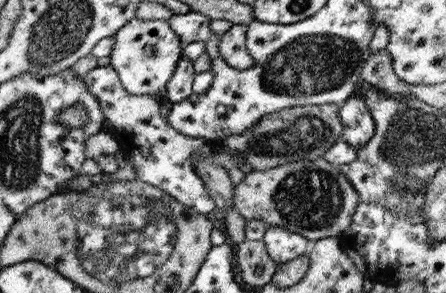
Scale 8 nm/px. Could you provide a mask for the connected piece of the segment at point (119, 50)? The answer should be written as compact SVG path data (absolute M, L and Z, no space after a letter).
M134 17L121 27L113 37L114 45L109 55L109 62L117 71L124 89L134 95L151 95L158 99L157 94L161 90L166 90L167 82L173 76L178 62L182 59L184 44L180 41L179 35L175 34L167 20L140 20Z

